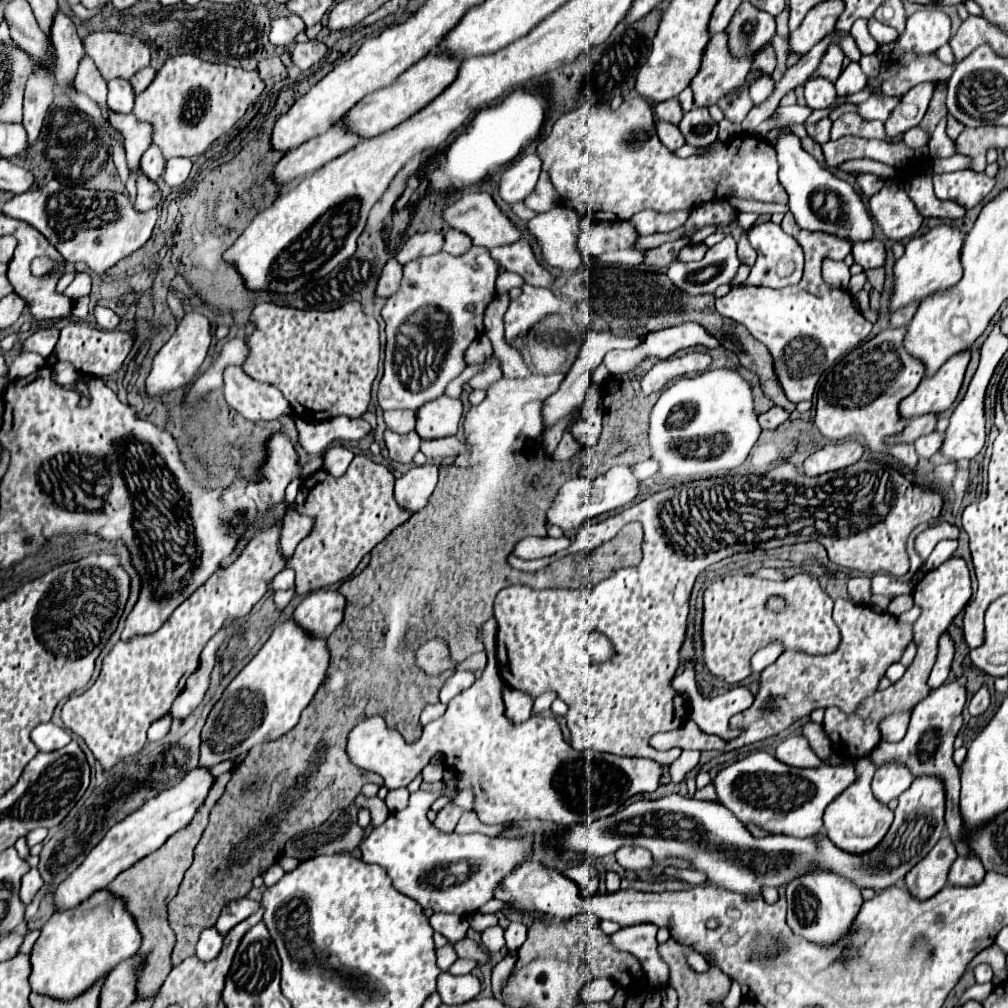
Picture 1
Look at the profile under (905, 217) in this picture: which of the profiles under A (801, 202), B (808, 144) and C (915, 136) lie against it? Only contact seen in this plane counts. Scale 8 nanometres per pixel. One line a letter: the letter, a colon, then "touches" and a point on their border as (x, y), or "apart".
A: touches (870, 213)
B: apart
C: apart

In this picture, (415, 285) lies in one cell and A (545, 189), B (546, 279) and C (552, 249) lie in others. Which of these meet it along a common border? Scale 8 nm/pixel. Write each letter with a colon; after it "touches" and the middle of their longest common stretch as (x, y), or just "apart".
A: apart
B: touches (495, 260)
C: apart

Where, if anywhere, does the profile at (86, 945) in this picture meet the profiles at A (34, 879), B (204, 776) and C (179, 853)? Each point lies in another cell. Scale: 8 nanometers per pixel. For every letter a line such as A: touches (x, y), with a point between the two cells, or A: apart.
A: apart
B: touches (81, 901)
C: touches (129, 913)

